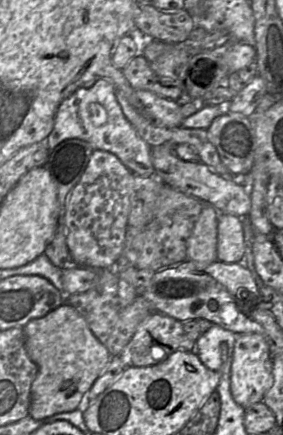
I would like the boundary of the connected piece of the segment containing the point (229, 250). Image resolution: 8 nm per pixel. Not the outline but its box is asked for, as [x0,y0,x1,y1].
[217,213,245,263]

